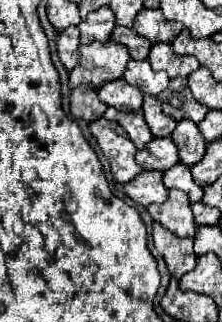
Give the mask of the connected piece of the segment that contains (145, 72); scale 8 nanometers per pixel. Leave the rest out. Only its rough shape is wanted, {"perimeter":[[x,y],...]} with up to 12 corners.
{"perimeter":[[130,60],[124,80],[158,96],[170,78],[154,72],[148,60]]}

